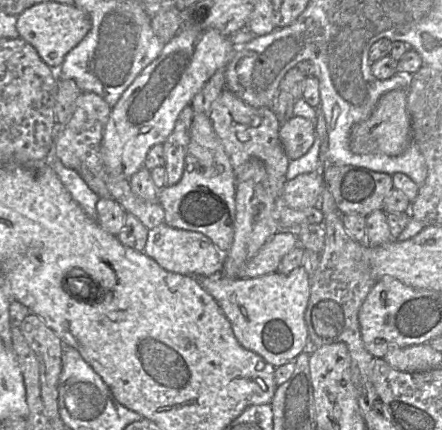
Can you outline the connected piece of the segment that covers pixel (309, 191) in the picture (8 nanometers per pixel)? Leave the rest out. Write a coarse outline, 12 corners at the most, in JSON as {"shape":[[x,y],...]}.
{"shape":[[311,172],[287,181],[288,207],[319,206],[323,177]]}

